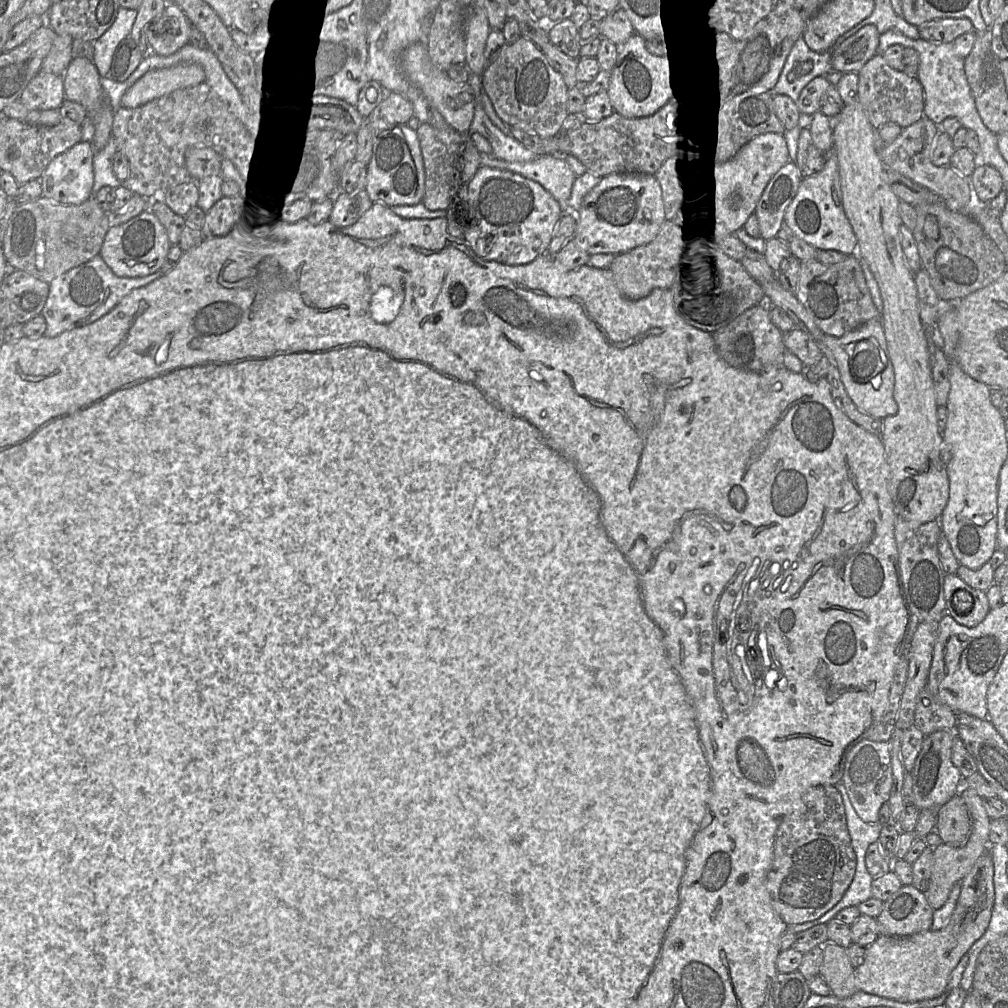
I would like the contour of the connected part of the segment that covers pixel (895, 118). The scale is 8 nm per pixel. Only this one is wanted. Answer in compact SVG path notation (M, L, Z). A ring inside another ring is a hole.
M876 54L858 73L858 102L875 129L887 123L906 128L924 116L924 92L917 77L890 67L882 54Z

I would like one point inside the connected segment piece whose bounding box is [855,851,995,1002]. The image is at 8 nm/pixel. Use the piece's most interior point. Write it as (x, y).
(916, 967)

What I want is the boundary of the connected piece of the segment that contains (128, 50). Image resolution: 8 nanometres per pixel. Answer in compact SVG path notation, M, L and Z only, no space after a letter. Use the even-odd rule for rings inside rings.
M128 37L117 47L107 78L116 82L123 82L136 70L145 55L135 43Z

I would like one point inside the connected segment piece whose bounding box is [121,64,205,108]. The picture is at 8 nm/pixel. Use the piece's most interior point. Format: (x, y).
(155, 83)

